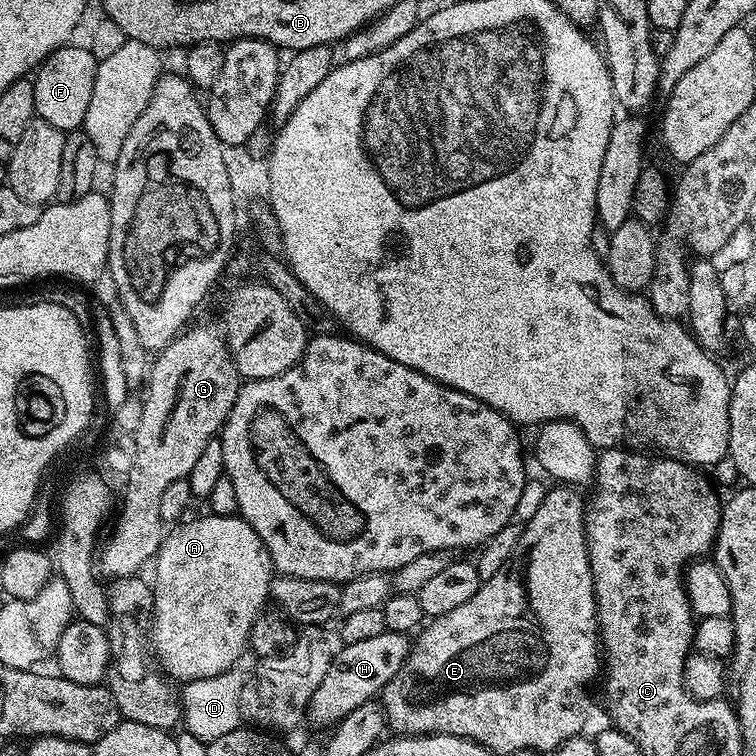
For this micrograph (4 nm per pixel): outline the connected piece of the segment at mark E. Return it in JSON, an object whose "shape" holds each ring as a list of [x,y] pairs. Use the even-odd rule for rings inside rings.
{"shape":[[[552,487],[556,488],[541,498],[528,525],[523,525],[518,546],[514,546],[506,566],[494,578],[483,581],[474,598],[462,602],[450,614],[435,617],[415,637],[402,670],[386,682],[378,697],[384,705],[387,727],[391,731],[393,728],[393,733],[461,736],[486,746],[493,754],[510,754],[514,750],[552,754],[561,744],[585,731],[588,707],[592,704],[588,687],[602,668],[596,591],[584,537],[586,506],[575,487]]]}

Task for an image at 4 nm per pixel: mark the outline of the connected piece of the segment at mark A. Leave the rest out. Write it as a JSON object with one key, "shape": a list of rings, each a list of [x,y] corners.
{"shape":[[[239,514],[235,516],[203,515],[198,517],[197,520],[189,519],[187,522],[177,523],[165,535],[164,541],[160,543],[160,549],[158,549],[154,557],[156,580],[154,579],[154,587],[152,589],[150,648],[164,675],[176,682],[187,682],[189,680],[197,680],[198,678],[214,678],[214,674],[222,674],[226,670],[230,670],[230,666],[234,666],[234,662],[238,662],[238,658],[245,655],[248,648],[248,635],[252,629],[252,624],[270,600],[268,591],[270,590],[270,582],[274,575],[274,569],[272,567],[272,559],[262,542],[262,538],[258,538],[258,534],[254,534],[254,530]]]}

